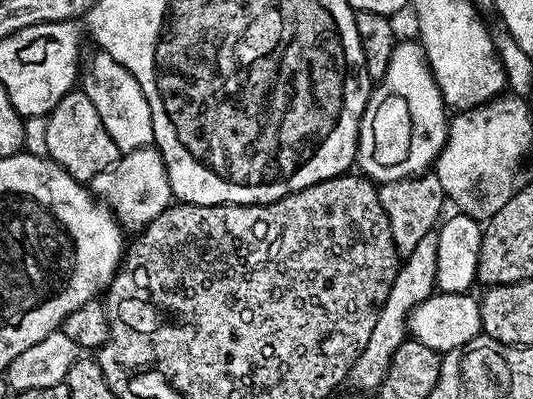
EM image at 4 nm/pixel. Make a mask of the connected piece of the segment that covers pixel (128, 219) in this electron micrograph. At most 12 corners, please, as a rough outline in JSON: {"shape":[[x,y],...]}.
{"shape":[[155,148],[118,156],[87,183],[126,230],[174,204]]}

